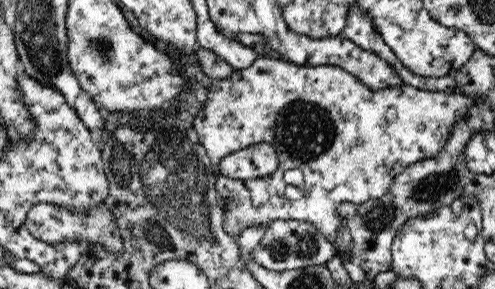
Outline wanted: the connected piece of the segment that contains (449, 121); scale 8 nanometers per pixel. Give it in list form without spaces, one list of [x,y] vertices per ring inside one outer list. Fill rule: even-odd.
[[[262,55],[247,69],[234,70],[229,79],[212,80],[204,107],[195,116],[192,127],[186,130],[186,136],[193,143],[201,142],[211,160],[217,176],[215,188],[224,209],[225,232],[238,237],[250,226],[264,228],[276,220],[297,220],[313,225],[329,243],[334,244],[340,229],[345,227],[337,213],[339,205],[351,202],[359,206],[389,194],[396,175],[403,173],[409,165],[434,158],[441,152],[453,128],[463,115],[467,115],[473,103],[473,96],[459,91],[423,91],[405,84],[371,90],[342,67],[300,66],[289,60]],[[263,142],[273,145],[279,156],[279,165],[273,175],[239,182],[221,173],[219,163],[224,156]],[[297,168],[303,172],[305,188],[303,197],[295,201],[287,195],[283,173]]]

